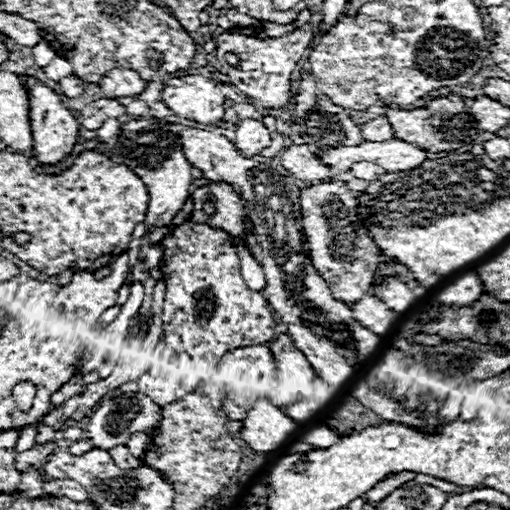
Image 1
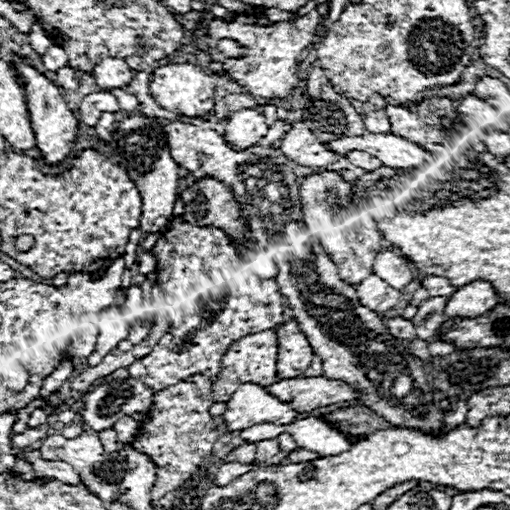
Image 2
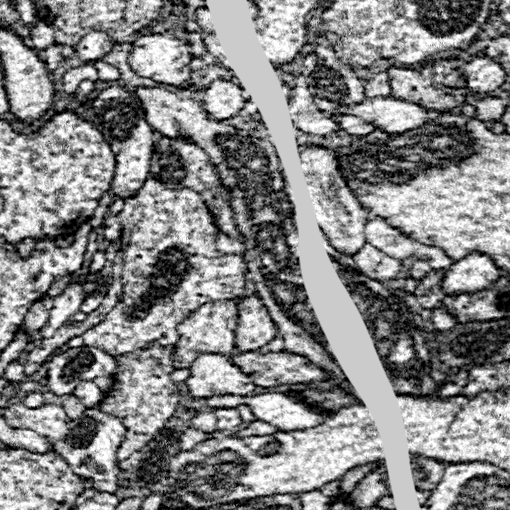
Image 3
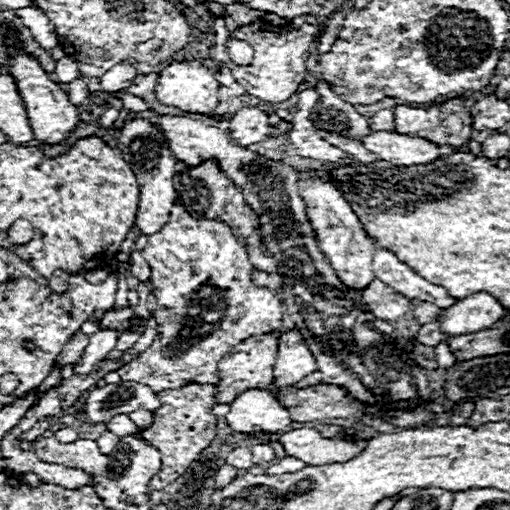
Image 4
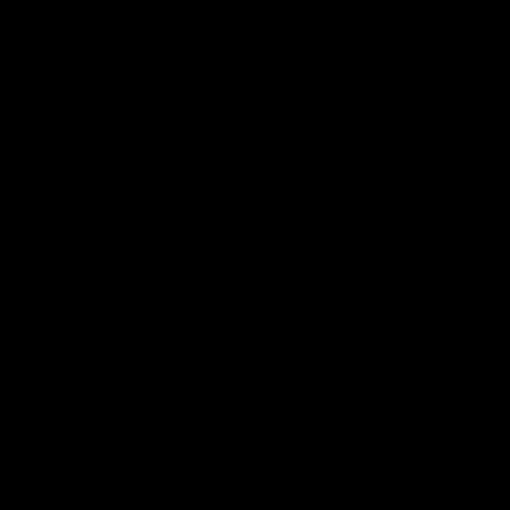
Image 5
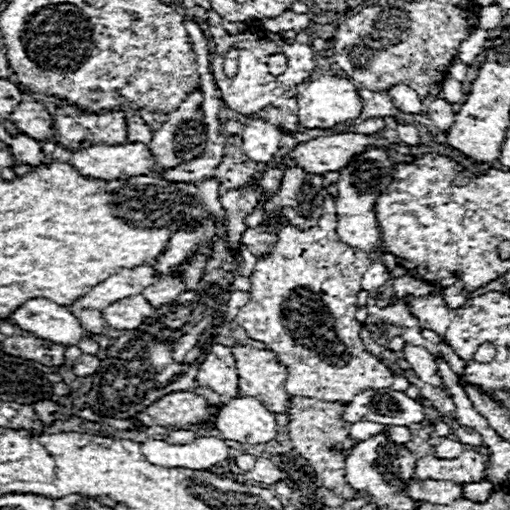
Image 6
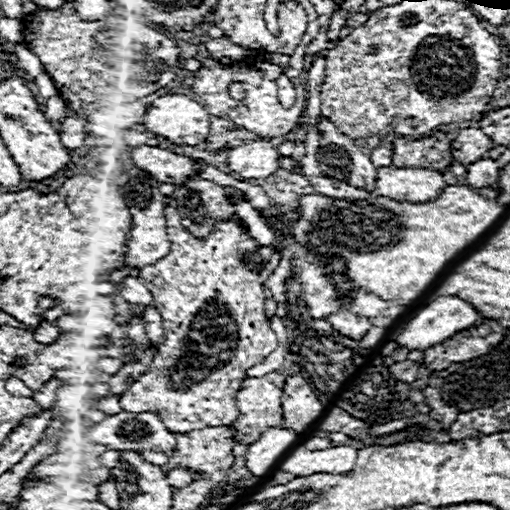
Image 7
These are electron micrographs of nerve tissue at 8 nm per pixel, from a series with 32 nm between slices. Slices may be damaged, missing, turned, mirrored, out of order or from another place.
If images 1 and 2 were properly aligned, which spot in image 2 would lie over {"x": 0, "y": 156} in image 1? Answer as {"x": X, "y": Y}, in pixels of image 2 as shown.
{"x": 5, "y": 158}

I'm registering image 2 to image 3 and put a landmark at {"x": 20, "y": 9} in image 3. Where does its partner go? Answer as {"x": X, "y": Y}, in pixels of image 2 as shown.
{"x": 30, "y": 30}

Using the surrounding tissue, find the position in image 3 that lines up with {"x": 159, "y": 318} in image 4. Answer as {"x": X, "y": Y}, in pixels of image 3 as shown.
{"x": 124, "y": 277}

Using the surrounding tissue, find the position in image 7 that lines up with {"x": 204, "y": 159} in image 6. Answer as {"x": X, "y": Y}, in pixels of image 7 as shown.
{"x": 322, "y": 179}

